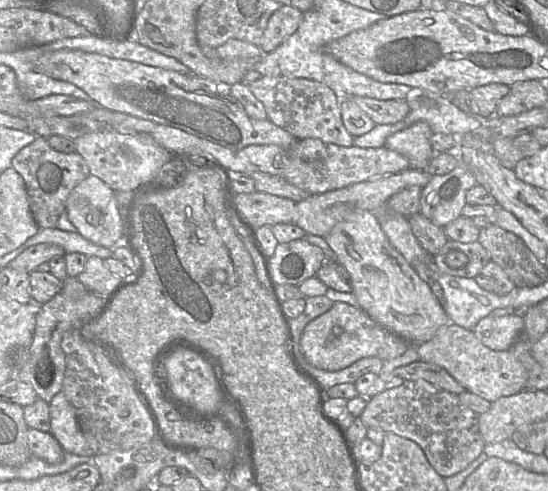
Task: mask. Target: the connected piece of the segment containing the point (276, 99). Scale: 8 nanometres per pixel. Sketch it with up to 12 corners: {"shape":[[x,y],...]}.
{"shape":[[310,79],[248,85],[268,119],[296,139],[352,146],[341,99]]}

